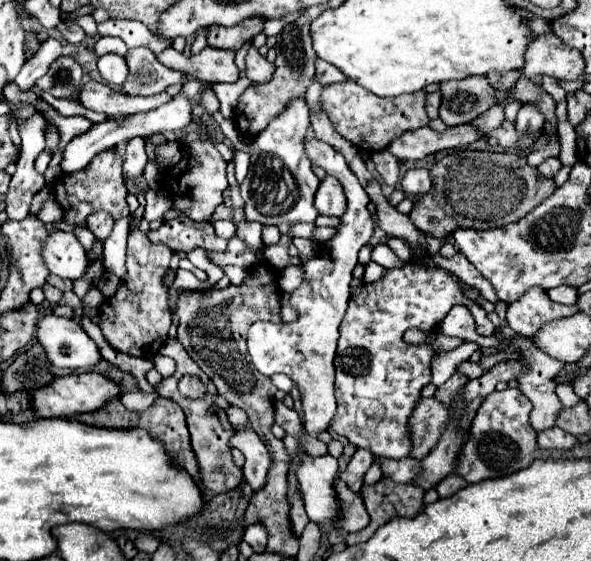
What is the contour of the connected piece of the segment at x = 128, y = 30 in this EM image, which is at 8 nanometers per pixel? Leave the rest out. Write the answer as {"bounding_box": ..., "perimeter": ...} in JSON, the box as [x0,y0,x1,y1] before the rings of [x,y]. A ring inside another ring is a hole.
{"bounding_box":[97,19,170,55],"perimeter":[[[115,19],[108,20],[97,24],[97,29],[101,37],[119,37],[125,41],[127,47],[139,47],[139,45],[147,45],[155,54],[159,55],[163,49],[170,46],[170,42],[166,39],[155,37],[143,23],[139,21],[121,21]],[[113,27],[113,28],[110,28]]]}

